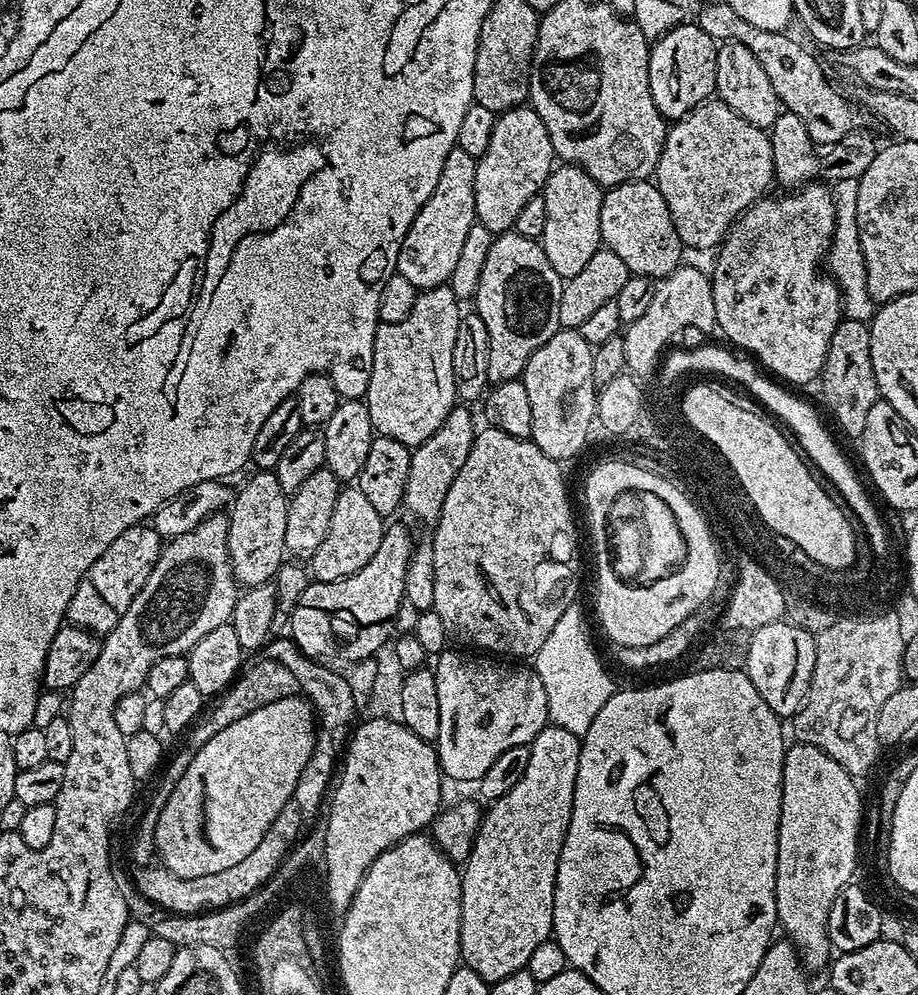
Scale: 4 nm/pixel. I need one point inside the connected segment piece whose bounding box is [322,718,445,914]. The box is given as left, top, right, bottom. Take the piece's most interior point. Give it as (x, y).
(388, 788)

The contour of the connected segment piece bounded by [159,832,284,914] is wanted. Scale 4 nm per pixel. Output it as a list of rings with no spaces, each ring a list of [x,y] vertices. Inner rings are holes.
[[[278,832],[264,836],[250,855],[242,858],[238,866],[232,866],[232,872],[222,870],[218,874],[206,874],[193,880],[172,880],[172,884],[168,884],[168,896],[160,896],[159,907],[172,914],[211,912],[214,908],[224,908],[227,904],[245,900],[247,896],[255,896],[283,865],[283,849]],[[188,896],[192,896],[192,900],[188,900]],[[180,900],[184,900],[184,904],[180,904]]]

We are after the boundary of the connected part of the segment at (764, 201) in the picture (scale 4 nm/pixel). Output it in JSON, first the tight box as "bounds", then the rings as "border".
{"bounds":[710,182,842,385],"border":[[[813,182],[795,189],[791,194],[780,194],[784,196],[772,195],[757,200],[736,219],[715,253],[716,265],[710,268],[710,279],[716,327],[721,333],[724,331],[729,345],[745,348],[740,349],[745,353],[753,352],[748,354],[755,357],[773,377],[789,380],[784,381],[789,385],[808,384],[811,380],[813,383],[824,370],[830,338],[834,338],[834,330],[842,319],[840,287],[822,271],[832,244],[836,205],[829,185],[824,182]]]}

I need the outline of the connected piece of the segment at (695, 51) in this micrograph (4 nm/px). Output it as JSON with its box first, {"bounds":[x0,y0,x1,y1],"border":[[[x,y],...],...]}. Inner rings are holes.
{"bounds":[648,22,717,122],"border":[[[683,22],[672,28],[664,36],[655,39],[648,54],[648,73],[650,74],[650,95],[654,97],[654,106],[664,115],[665,120],[675,122],[692,112],[716,91],[716,49],[717,41],[702,30],[699,23]]]}

